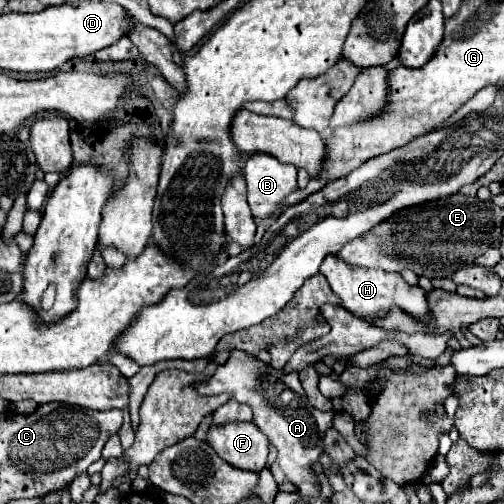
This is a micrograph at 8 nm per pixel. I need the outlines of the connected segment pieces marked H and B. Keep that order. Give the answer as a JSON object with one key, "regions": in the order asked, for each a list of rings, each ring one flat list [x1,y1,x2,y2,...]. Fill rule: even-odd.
{"regions":[[[329,254,321,264,321,274,329,280,331,290,341,298,341,306,357,318,363,318,363,320,385,318,389,314,391,306,399,306,409,316,415,316,415,320,419,324,425,324,431,328,435,324,433,314,429,310,429,302,427,302,427,292,419,286,409,286,403,280,403,276,397,272,381,272,381,270,373,270,373,268,349,266,349,264,337,260,333,254]],[[253,154,243,168,243,176,247,180,247,200,249,200,251,212,259,220,275,218,277,210,285,204,287,196,293,194,297,188,297,168,289,164,281,164,277,158,269,154]]]}

